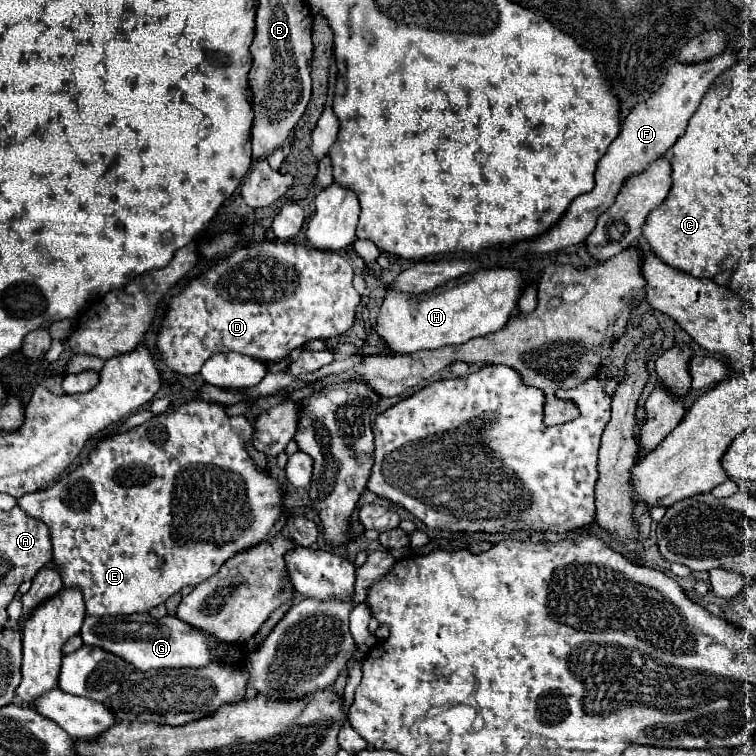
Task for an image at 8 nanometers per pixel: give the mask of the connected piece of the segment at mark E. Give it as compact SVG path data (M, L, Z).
M189 401L175 409L173 413L165 417L157 417L153 421L147 421L143 425L137 425L125 433L115 433L97 443L97 447L89 453L89 457L77 465L73 473L67 473L61 481L53 483L51 487L35 493L27 493L21 499L17 499L17 505L23 507L23 511L29 517L41 519L49 527L51 543L53 543L53 565L63 581L63 589L81 589L87 615L103 617L103 615L129 615L129 613L147 613L151 607L157 607L165 603L171 595L179 593L183 587L195 587L201 581L209 579L219 571L219 567L233 557L235 553L255 545L257 541L265 541L273 525L283 515L283 499L285 499L285 485L279 483L267 469L261 469L253 457L249 455L247 447L253 443L255 427L249 423L247 417L229 417L225 413L223 405L203 403L203 401Z

